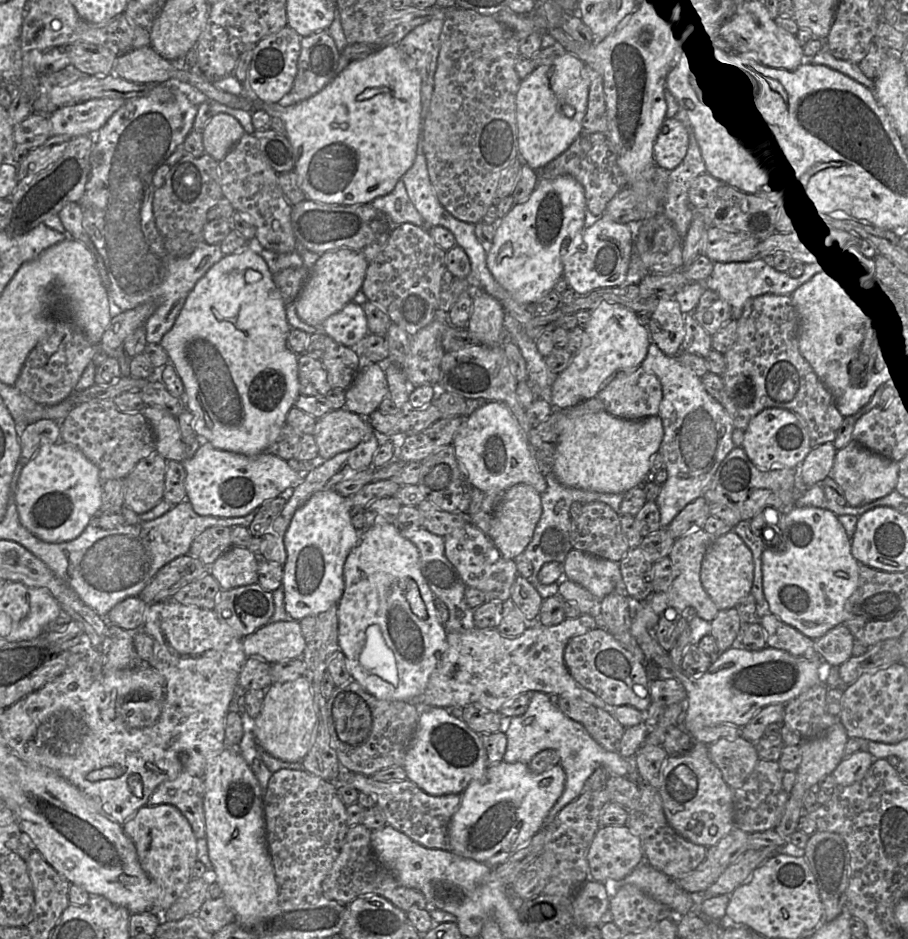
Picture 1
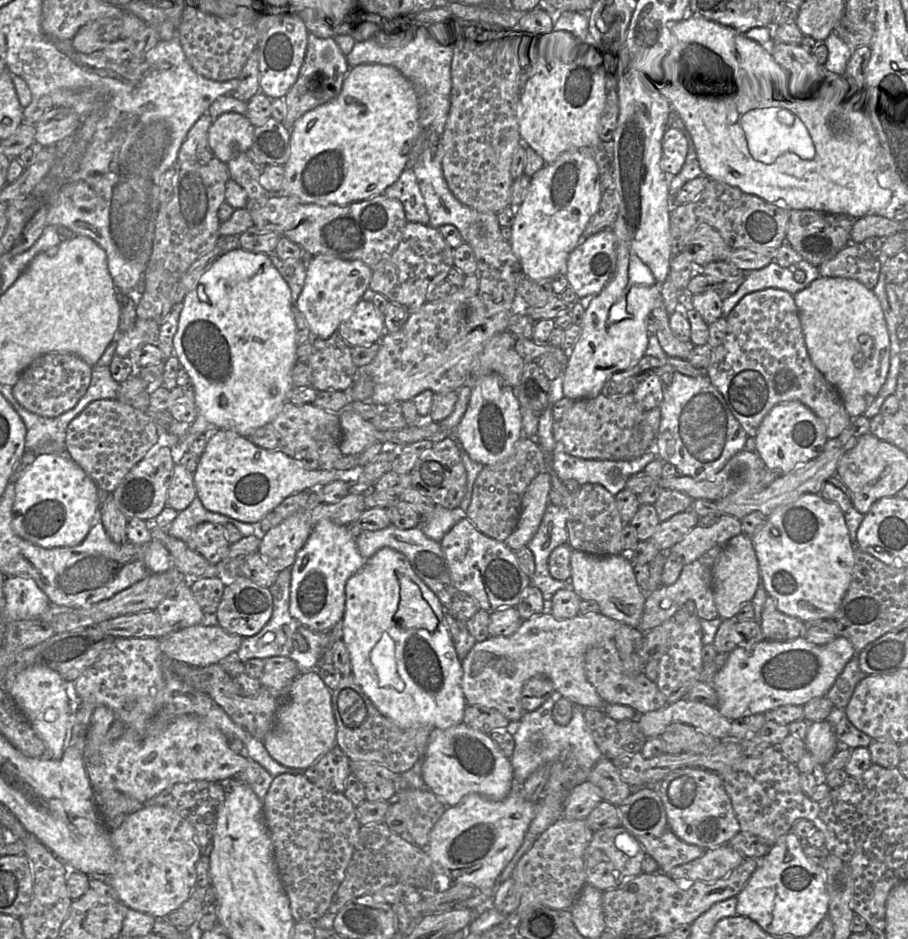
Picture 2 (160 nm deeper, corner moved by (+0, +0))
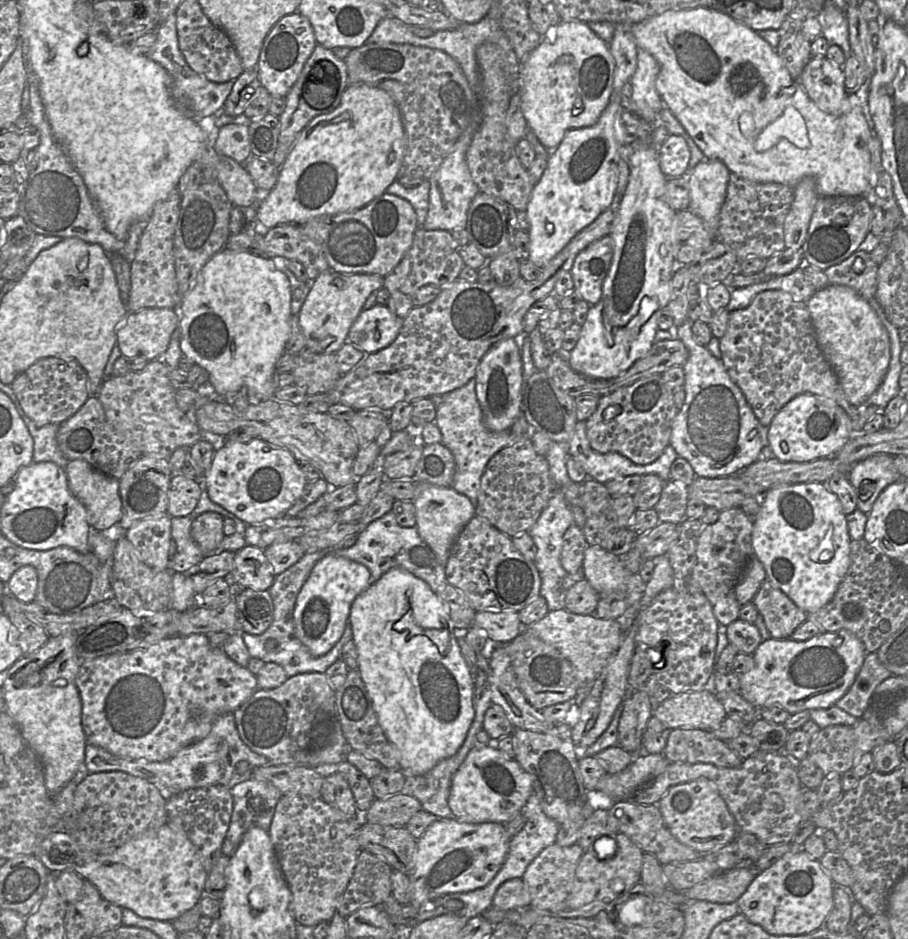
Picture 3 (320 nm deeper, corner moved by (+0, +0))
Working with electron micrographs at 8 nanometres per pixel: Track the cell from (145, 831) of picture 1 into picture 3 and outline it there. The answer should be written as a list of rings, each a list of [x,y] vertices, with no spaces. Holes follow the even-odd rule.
[[[169,823],[142,832],[109,854],[85,850],[69,833],[51,833],[33,855],[50,872],[75,871],[92,882],[104,899],[131,909],[143,918],[173,922],[195,907],[205,894],[208,874],[197,848],[181,830]]]

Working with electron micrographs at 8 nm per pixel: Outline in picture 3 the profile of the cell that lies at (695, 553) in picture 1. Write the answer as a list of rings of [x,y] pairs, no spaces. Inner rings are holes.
[[[733,507],[721,511],[715,523],[704,526],[698,538],[696,563],[689,577],[701,587],[713,607],[716,619],[725,626],[739,619],[742,605],[736,598],[735,586],[747,562],[754,555],[753,526],[741,507]]]

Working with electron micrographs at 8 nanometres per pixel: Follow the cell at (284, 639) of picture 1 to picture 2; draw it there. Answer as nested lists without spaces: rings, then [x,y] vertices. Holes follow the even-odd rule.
[[[217,624],[193,625],[159,639],[163,653],[193,667],[207,667],[236,653],[243,637],[231,634]]]

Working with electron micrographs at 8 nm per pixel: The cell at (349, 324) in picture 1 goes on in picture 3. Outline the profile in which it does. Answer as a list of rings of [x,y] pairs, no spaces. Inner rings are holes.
[[[376,303],[361,311],[350,327],[347,340],[365,354],[375,353],[394,342],[403,322],[387,305]]]

